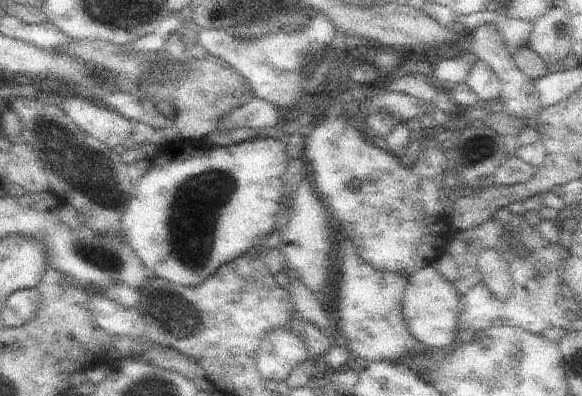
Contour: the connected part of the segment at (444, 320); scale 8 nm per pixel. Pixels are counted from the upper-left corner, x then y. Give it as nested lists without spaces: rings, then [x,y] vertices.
[[[433,265],[421,268],[408,279],[404,293],[404,320],[418,342],[435,351],[453,345],[458,333],[460,307],[460,296],[455,282],[450,282]]]

